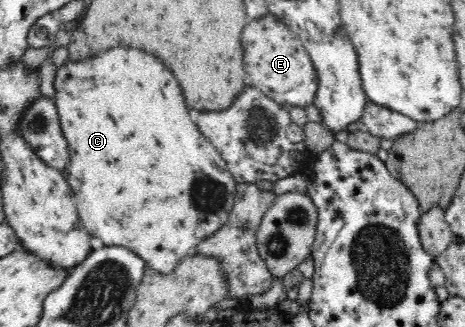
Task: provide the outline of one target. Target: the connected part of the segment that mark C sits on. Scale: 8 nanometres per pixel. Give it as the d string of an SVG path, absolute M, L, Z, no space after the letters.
M115 47L115 49L109 49L91 59L85 59L85 61L68 60L57 67L53 87L55 89L54 104L57 108L61 131L69 143L69 155L71 155L69 165L66 167L69 171L67 181L69 181L69 187L73 189L72 197L77 205L80 224L87 232L103 239L105 245L123 245L123 247L131 249L154 271L169 274L184 257L192 254L206 238L227 223L235 202L237 183L234 176L231 175L222 155L215 151L215 147L201 135L197 125L191 121L189 109L185 107L183 93L179 89L177 79L155 55L149 55L135 47Z

